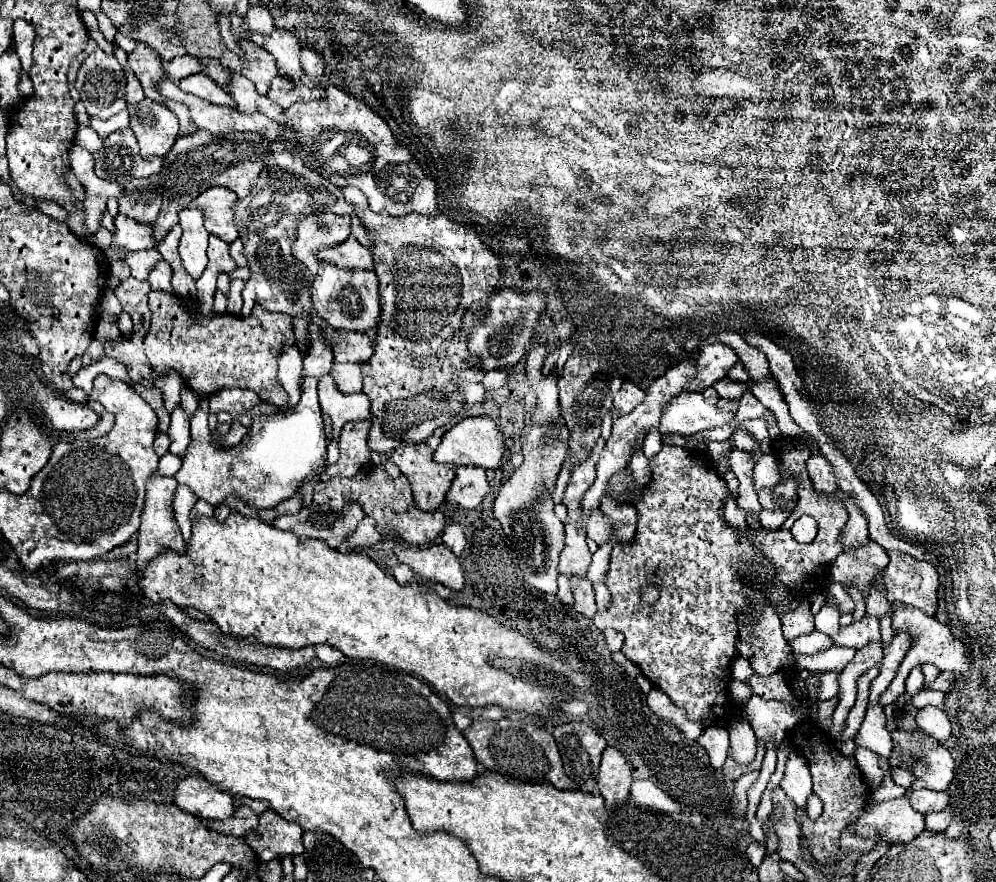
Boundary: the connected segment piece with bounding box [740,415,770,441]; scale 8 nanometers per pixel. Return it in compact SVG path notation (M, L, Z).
M764 415L764 417L758 417L758 419L752 419L752 421L740 423L740 429L748 429L758 441L770 437L770 435L768 435L768 425L766 425L766 415Z

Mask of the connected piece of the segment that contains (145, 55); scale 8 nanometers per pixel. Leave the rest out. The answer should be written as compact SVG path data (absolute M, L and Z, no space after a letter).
M138 43L136 51L128 55L128 63L130 63L132 71L136 73L136 77L140 79L140 83L146 91L146 97L156 95L156 83L166 77L160 55L146 43Z

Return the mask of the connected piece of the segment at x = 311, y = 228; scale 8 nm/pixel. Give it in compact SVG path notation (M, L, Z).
M316 213L306 217L298 225L298 237L294 245L294 257L304 263L311 274L316 275L319 260L315 253L322 247L340 245L350 235L350 215Z

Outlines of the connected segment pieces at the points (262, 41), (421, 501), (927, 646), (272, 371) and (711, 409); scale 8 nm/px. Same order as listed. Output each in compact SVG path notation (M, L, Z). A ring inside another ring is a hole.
M274 29L270 35L260 35L256 31L248 31L248 35L250 35L250 41L264 47L268 53L276 57L278 75L272 81L268 97L272 97L272 101L276 101L282 109L288 109L298 101L326 97L326 91L308 89L300 81L304 71L300 65L300 39L294 33L286 29Z
M400 443L394 449L392 461L400 467L400 471L408 477L414 493L414 501L422 511L436 511L444 505L446 493L456 475L456 465L440 465L432 459L432 449L426 443Z
M898 605L898 607L892 607L892 627L900 629L900 631L908 631L912 635L912 649L906 653L894 681L886 689L886 693L880 695L878 705L886 707L886 705L894 703L900 695L904 695L904 681L906 681L910 669L916 663L934 663L936 667L948 667L950 671L954 667L954 673L966 673L966 675L970 673L970 667L972 667L972 655L970 655L972 649L970 649L970 645L964 643L964 641L958 641L952 633L948 633L948 627L944 623L940 623L936 617L928 617L928 615L920 613L918 609L914 609L910 605Z
M150 291L150 328L144 347L146 357L156 373L178 371L196 397L204 397L228 387L246 387L258 393L258 397L276 407L286 405L288 395L278 383L276 357L284 345L292 343L292 317L286 313L270 313L256 305L248 317L232 313L202 315L188 311L182 299L164 293Z
M672 401L664 407L660 415L658 431L666 433L680 433L680 435L694 435L702 429L720 427L734 419L730 411L718 411L714 405L672 405Z

